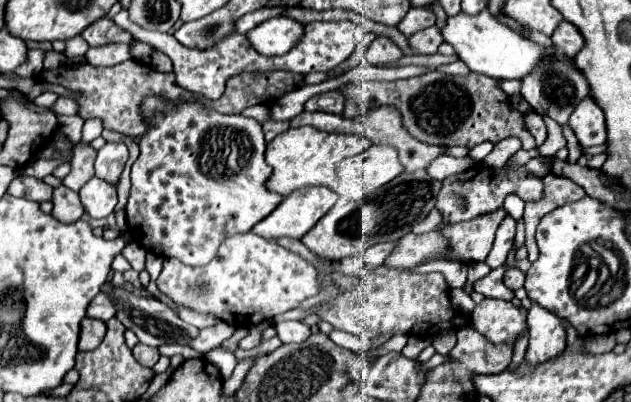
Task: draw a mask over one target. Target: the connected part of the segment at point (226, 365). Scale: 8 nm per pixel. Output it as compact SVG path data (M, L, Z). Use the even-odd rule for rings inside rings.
M221 346L206 353L205 359L214 364L220 371L221 377L228 379L238 362L233 352L224 350Z

